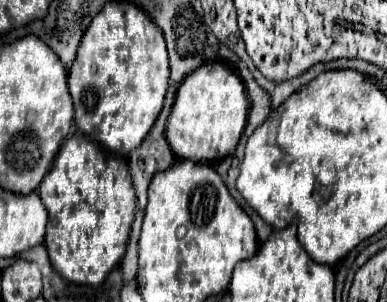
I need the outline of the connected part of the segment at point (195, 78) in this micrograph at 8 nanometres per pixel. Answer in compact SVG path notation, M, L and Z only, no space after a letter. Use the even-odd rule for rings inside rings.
M222 62L202 64L196 72L190 72L180 84L176 102L172 106L166 140L178 158L192 162L216 162L234 154L242 136L250 110L250 100L242 78Z

